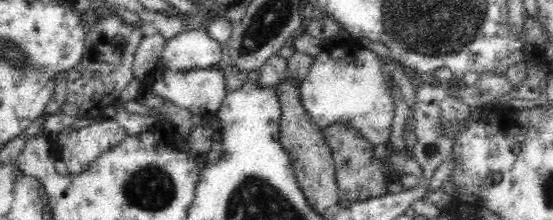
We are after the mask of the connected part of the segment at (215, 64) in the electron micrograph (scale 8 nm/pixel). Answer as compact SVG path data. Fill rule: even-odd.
M204 29L186 30L169 39L162 50L160 66L168 70L218 69L225 45L212 39Z

